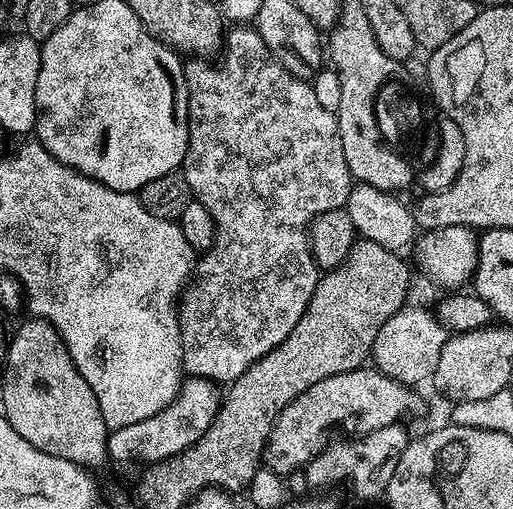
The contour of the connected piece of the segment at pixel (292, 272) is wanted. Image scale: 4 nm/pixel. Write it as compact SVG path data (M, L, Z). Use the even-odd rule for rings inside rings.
M237 24L232 29L230 34L228 31L224 35L223 49L216 60L189 60L184 63L185 87L189 97L189 147L185 153L183 173L192 197L201 202L207 212L211 212L217 233L213 238L212 248L196 259L195 273L179 299L177 323L181 329L181 347L185 353L181 364L184 373L189 376L209 372L205 370L246 370L251 368L251 364L255 364L255 360L267 356L271 348L283 344L283 340L291 336L291 328L299 324L299 316L303 316L303 312L309 307L319 277L319 267L313 258L313 250L309 247L309 226L323 212L342 209L346 205L351 187L347 156L343 156L343 140L339 140L336 113L321 103L320 96L309 87L312 85L306 79L296 78L294 74L287 72L287 68L283 68L283 64L279 64L279 60L275 60L267 44L263 44L263 36L259 36L257 29L249 24ZM221 154L225 154L225 174L220 174L217 170L205 174L201 162L213 166L220 160Z

